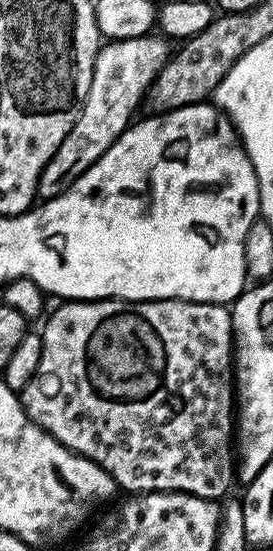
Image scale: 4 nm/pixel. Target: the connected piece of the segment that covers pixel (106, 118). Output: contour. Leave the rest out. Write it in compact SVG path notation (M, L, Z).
M152 33L141 37L113 39L100 46L95 62L93 81L89 81L89 97L85 97L85 105L81 109L73 129L69 129L69 137L65 137L65 141L61 141L61 149L57 149L57 153L53 153L49 165L45 165L39 178L38 198L40 200L52 199L65 193L65 189L69 189L69 185L73 185L73 181L77 181L77 177L81 177L81 173L85 173L85 169L92 167L105 153L105 149L109 149L109 145L113 145L113 141L117 141L117 137L121 137L123 130L132 122L131 114L134 113L135 106L144 100L157 73L168 61L169 47L167 51L167 44L169 44L168 40L162 34Z

